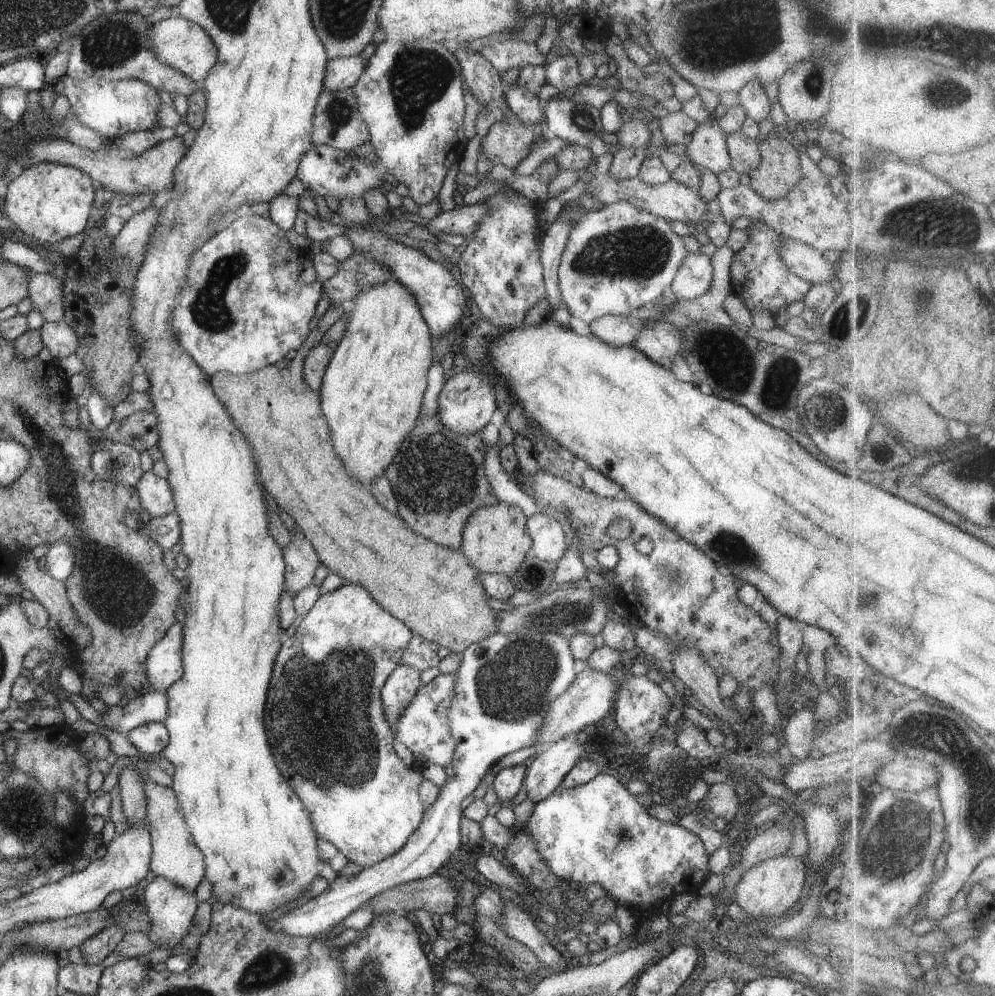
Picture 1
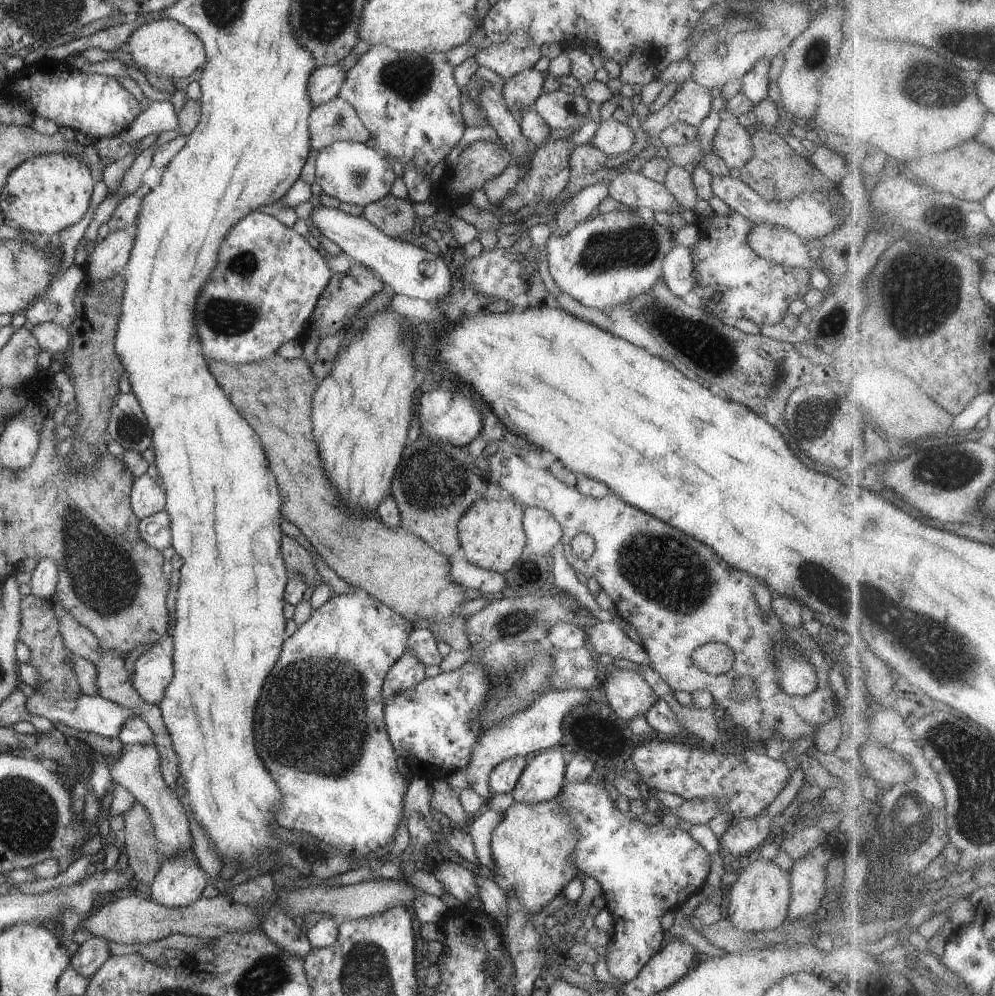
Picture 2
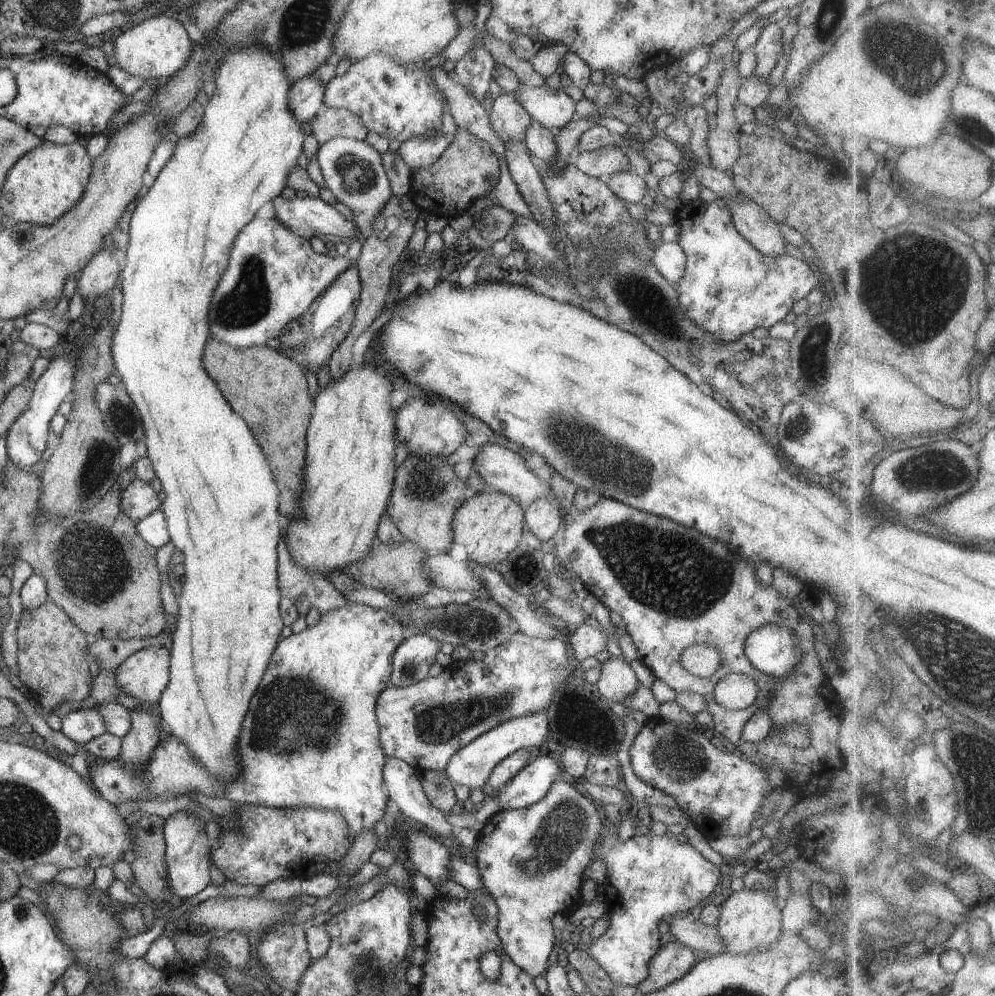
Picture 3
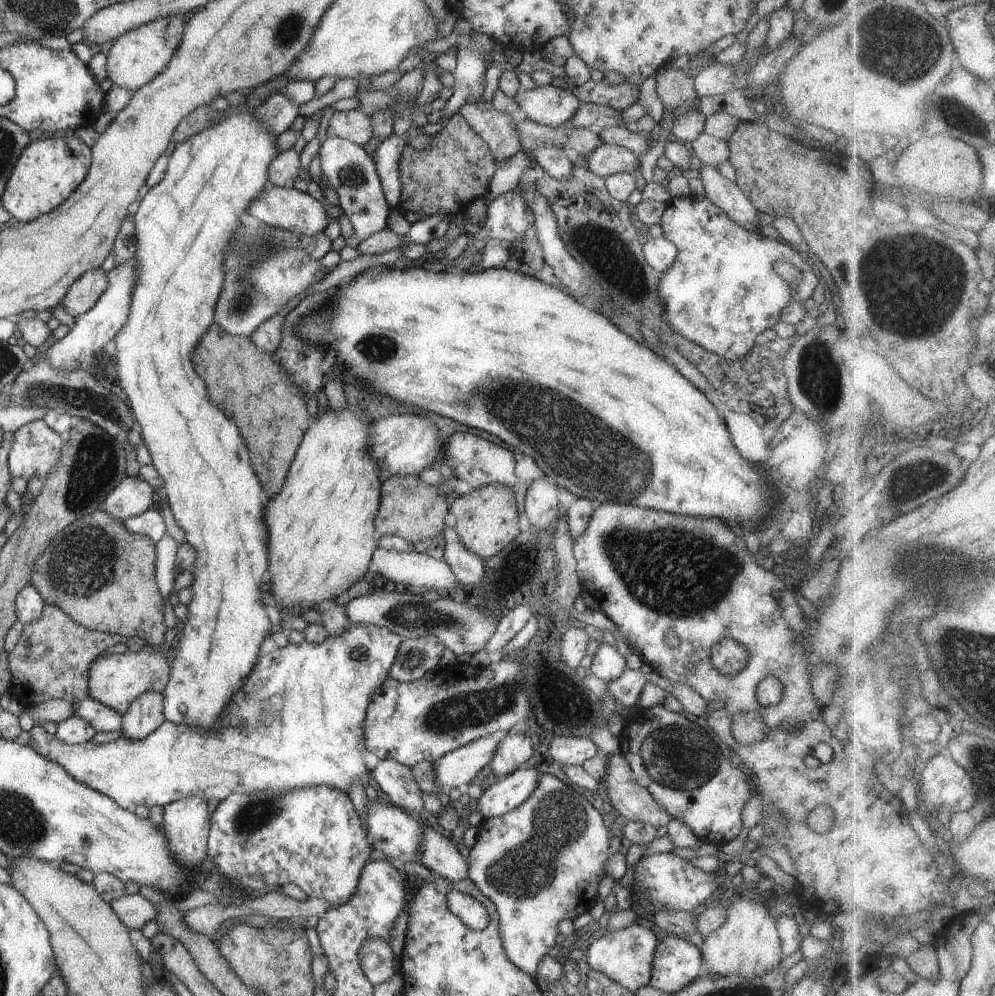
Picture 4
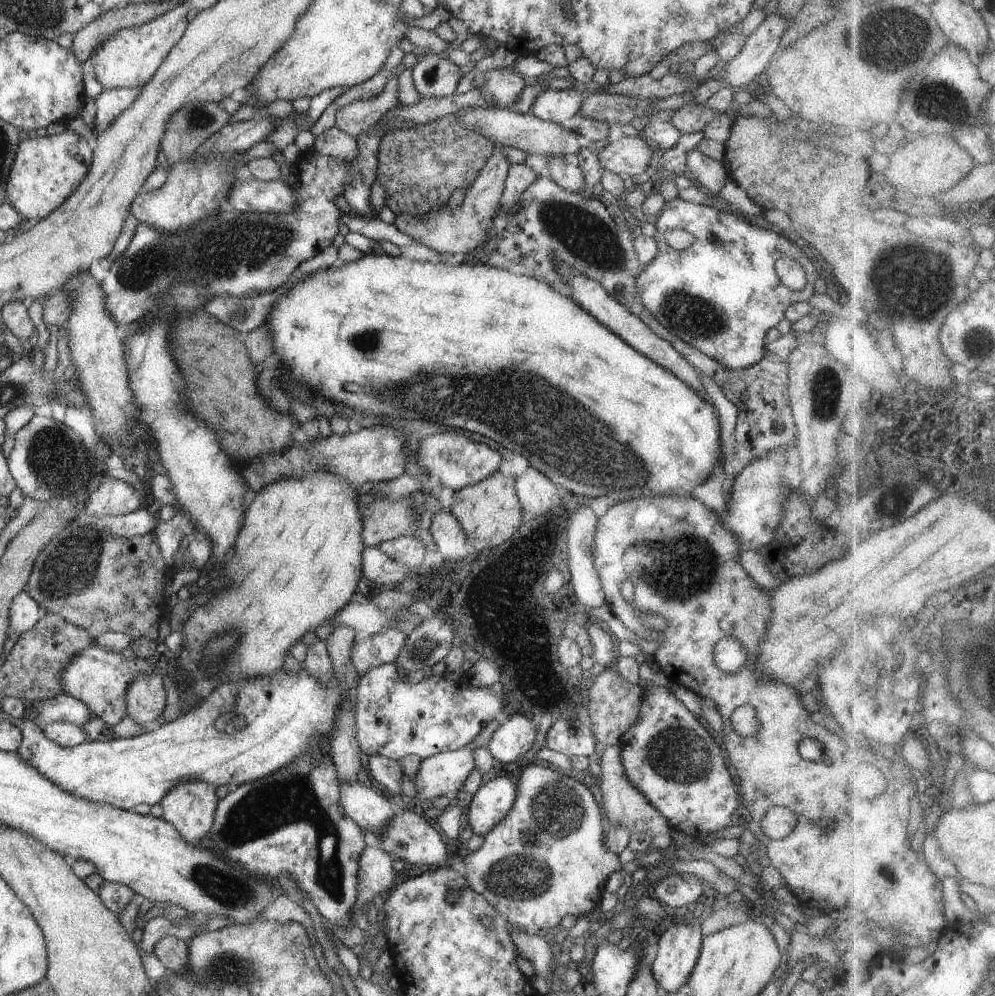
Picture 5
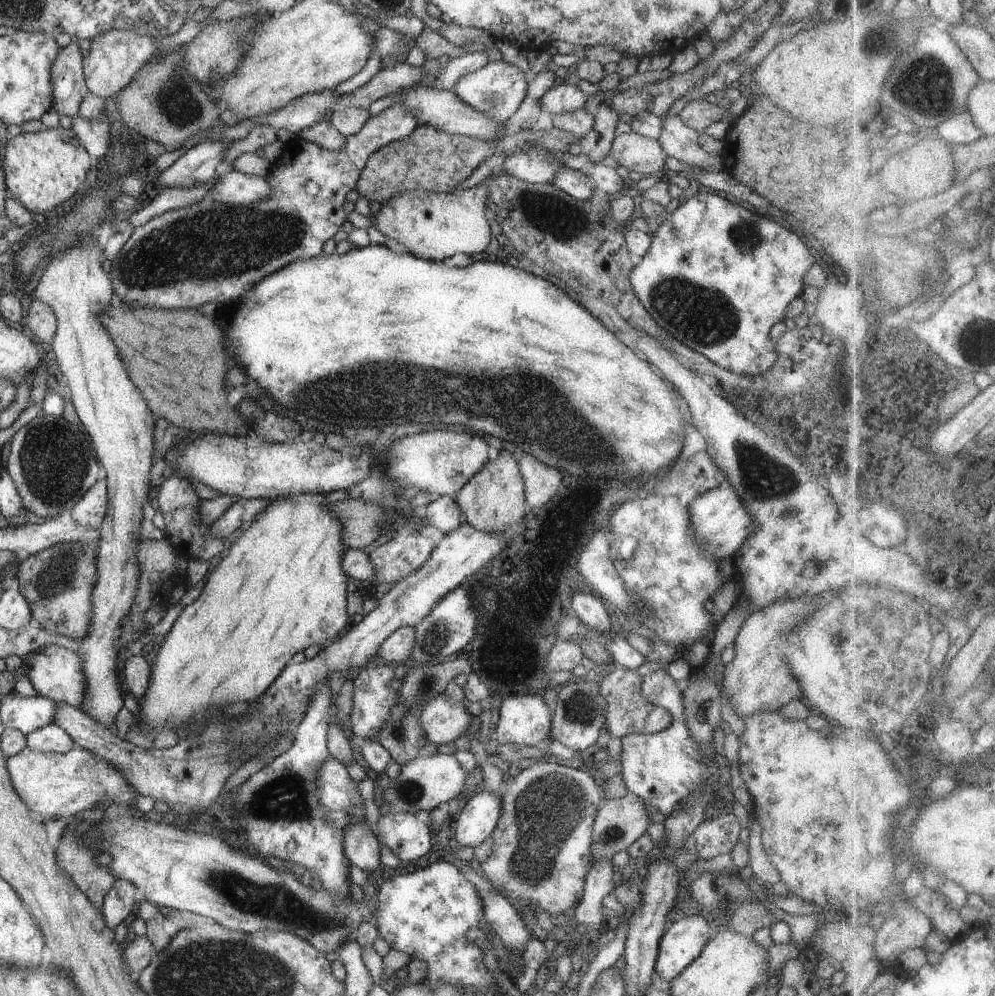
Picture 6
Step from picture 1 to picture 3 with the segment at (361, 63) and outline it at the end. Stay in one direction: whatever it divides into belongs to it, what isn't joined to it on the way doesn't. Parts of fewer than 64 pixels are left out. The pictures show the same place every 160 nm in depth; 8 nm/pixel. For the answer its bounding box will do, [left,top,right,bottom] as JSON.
[288,76,325,124]

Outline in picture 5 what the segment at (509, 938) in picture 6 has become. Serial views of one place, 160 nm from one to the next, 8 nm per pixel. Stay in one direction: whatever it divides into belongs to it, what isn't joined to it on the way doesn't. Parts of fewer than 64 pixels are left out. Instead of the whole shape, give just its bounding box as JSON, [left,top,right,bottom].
[509,925,553,978]

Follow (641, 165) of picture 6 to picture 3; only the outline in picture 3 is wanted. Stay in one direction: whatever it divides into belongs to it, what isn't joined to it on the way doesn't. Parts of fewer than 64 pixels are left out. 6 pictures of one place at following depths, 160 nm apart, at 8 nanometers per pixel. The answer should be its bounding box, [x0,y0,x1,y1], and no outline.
[576,144,633,179]

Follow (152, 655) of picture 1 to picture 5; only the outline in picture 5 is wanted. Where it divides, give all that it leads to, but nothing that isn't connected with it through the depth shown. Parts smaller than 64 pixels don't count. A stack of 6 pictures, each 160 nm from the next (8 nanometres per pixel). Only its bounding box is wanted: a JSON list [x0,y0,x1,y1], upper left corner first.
[59,646,162,726]

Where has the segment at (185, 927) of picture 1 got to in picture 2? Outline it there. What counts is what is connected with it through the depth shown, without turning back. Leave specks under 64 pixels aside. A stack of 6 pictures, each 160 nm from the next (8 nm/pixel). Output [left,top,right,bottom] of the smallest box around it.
[144,851,209,908]

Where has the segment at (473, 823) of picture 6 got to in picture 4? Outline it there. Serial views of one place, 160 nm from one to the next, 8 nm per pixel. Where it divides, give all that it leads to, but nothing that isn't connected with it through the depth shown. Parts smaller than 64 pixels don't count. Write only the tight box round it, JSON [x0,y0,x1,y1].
[476,768,540,820]

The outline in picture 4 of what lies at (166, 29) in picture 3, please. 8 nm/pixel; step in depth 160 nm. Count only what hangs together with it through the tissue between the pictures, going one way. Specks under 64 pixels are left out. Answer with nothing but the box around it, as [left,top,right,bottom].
[106,15,184,91]

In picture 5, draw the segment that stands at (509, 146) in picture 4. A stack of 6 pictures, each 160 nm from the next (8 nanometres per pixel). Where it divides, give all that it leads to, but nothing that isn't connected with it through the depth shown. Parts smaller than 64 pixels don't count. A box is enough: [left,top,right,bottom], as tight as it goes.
[393,141,511,257]

